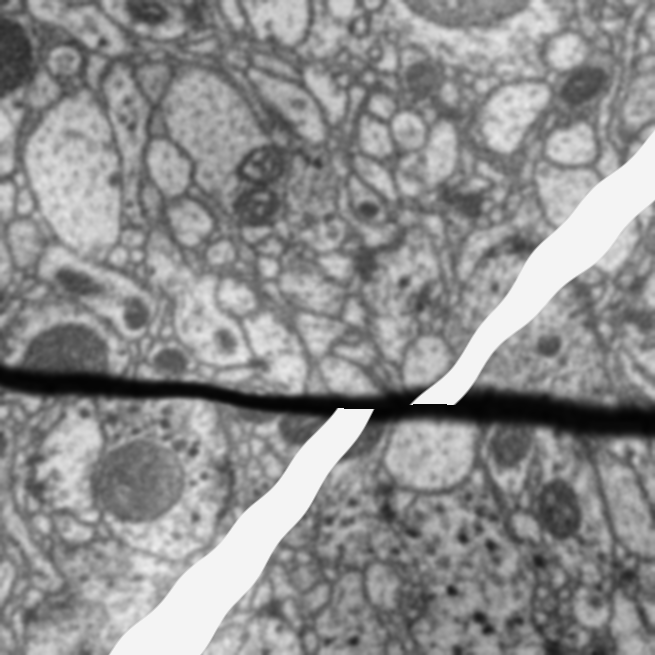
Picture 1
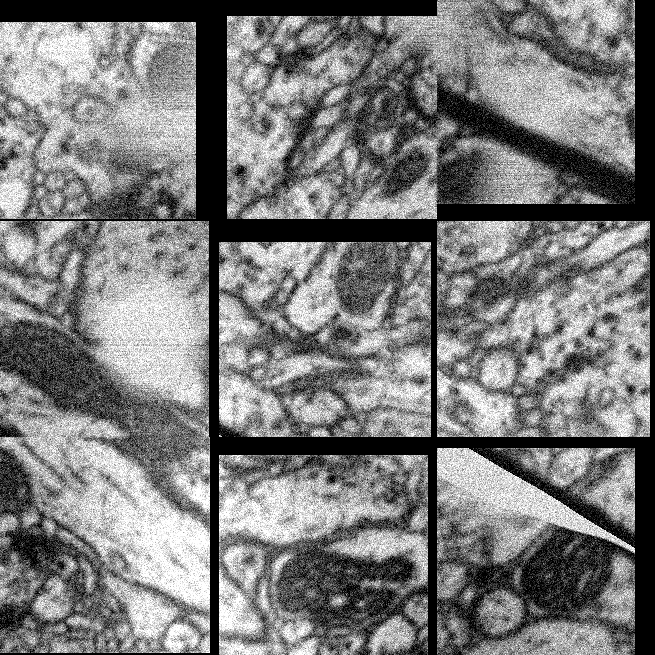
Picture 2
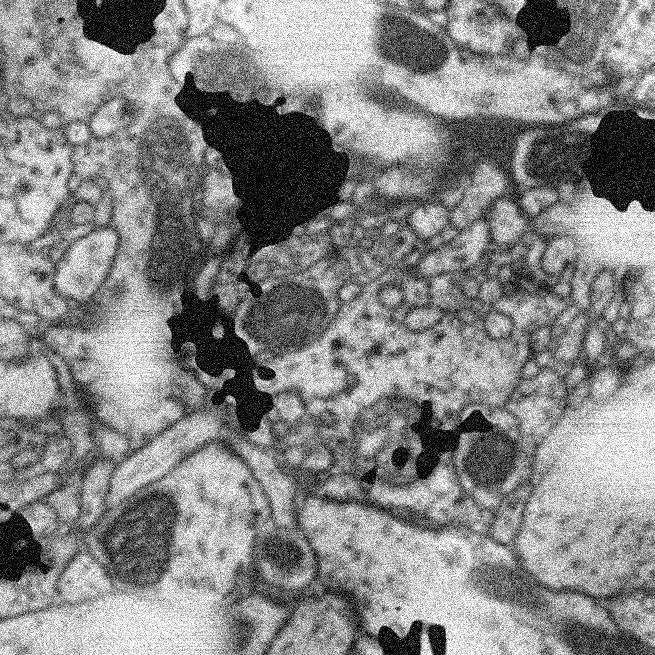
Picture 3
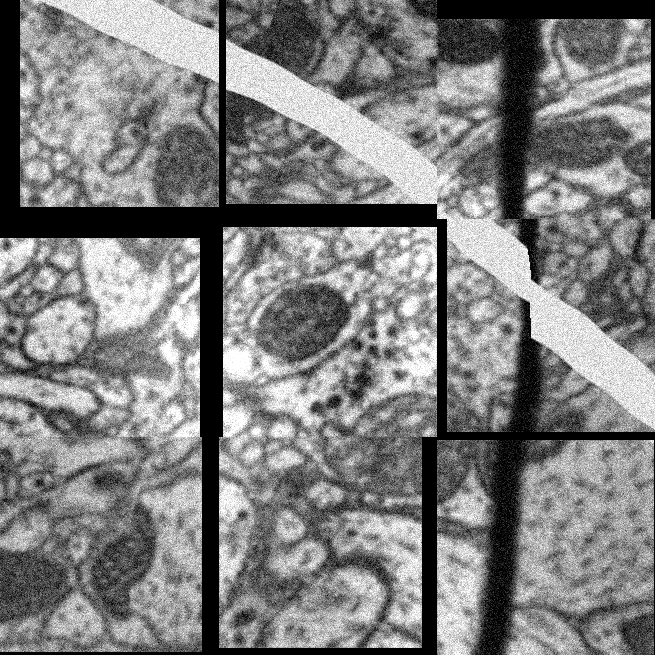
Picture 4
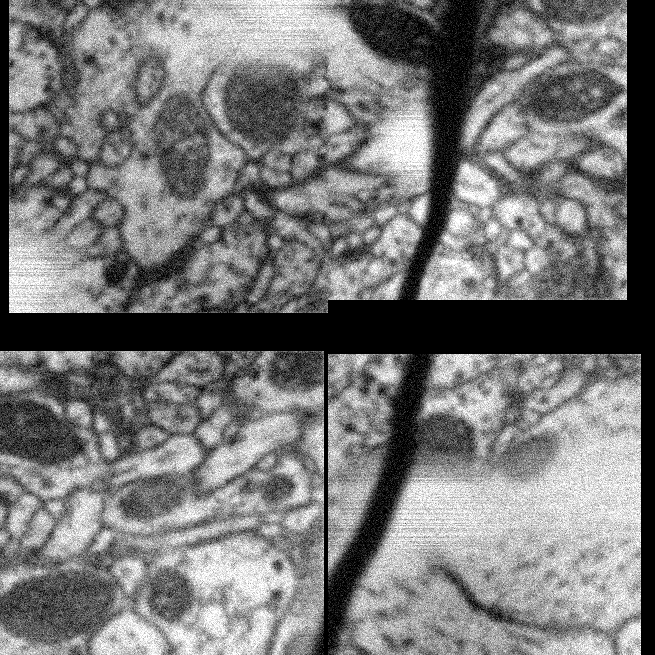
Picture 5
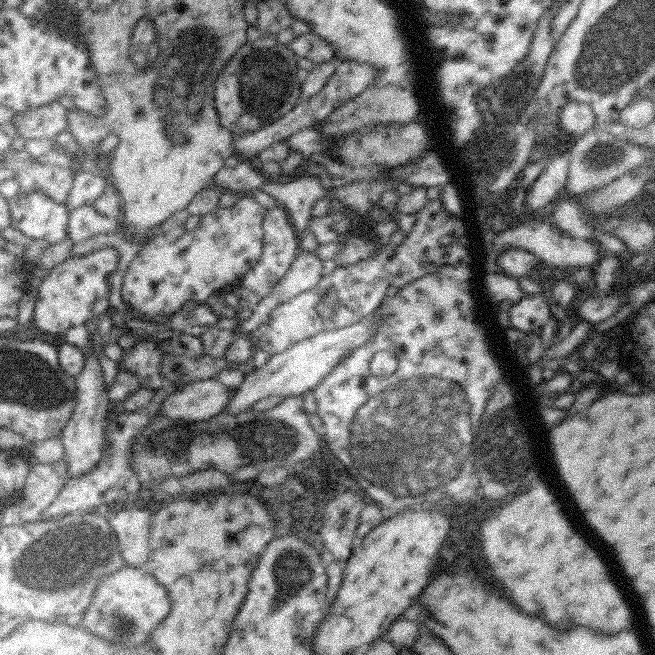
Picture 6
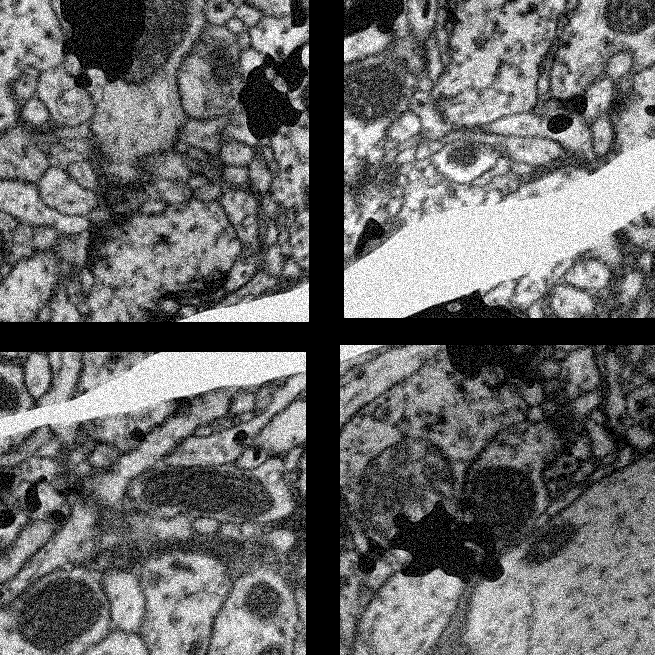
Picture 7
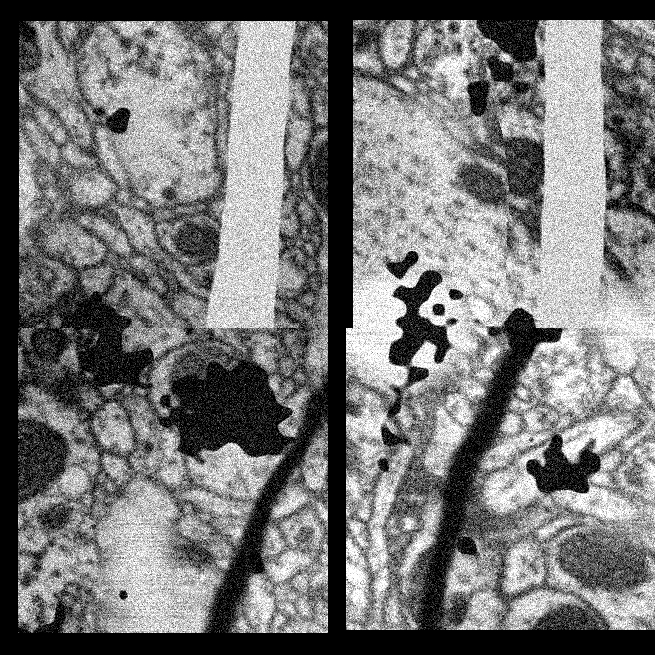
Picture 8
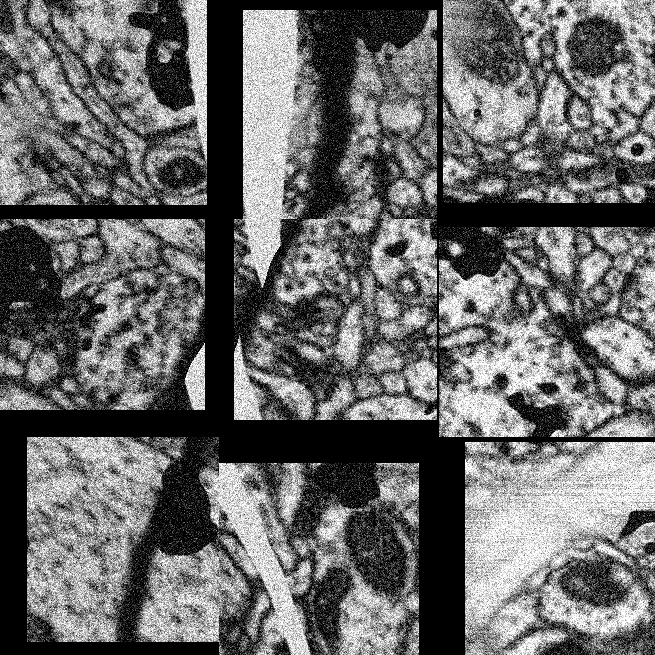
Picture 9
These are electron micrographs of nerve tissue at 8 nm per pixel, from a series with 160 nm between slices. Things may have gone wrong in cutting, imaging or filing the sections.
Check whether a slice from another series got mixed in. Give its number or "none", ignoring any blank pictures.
1

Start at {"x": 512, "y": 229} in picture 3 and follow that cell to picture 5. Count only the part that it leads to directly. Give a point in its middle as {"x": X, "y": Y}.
{"x": 477, "y": 188}

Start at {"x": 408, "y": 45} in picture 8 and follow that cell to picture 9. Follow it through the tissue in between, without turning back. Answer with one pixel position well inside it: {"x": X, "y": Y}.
{"x": 42, "y": 366}

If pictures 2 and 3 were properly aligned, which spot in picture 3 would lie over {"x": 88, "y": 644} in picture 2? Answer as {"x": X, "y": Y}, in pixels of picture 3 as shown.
{"x": 322, "y": 244}

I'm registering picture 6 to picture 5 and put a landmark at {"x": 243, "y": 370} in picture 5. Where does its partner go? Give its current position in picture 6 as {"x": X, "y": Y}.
{"x": 241, "y": 318}

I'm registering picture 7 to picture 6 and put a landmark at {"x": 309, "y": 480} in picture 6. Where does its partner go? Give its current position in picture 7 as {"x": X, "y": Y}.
{"x": 278, "y": 533}

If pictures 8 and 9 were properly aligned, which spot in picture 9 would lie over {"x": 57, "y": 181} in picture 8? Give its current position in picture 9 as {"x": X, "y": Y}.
{"x": 51, "y": 162}

